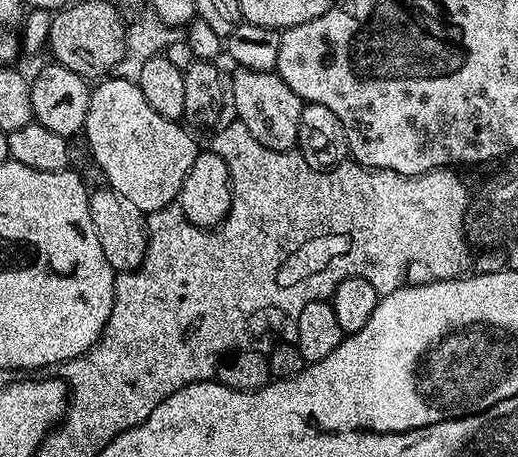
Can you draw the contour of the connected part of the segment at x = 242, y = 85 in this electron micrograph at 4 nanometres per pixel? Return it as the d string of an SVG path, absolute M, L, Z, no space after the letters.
M238 68L234 77L229 77L232 95L236 98L236 114L244 126L264 146L281 152L293 149L298 143L298 127L304 102L284 82L277 71L261 72Z

